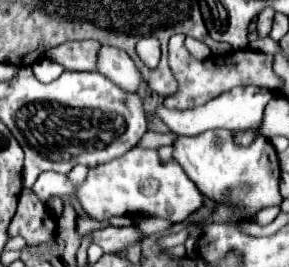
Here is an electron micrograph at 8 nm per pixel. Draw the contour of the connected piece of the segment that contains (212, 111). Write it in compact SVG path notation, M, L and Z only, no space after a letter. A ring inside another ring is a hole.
M240 86L240 88L232 88L230 92L224 92L222 96L214 98L212 102L208 102L200 108L192 108L192 110L168 110L168 108L160 106L156 110L156 116L160 116L164 120L164 124L180 136L196 136L196 134L202 134L212 128L246 130L246 128L260 126L262 112L264 112L270 98L272 98L270 90L264 90L258 86Z

